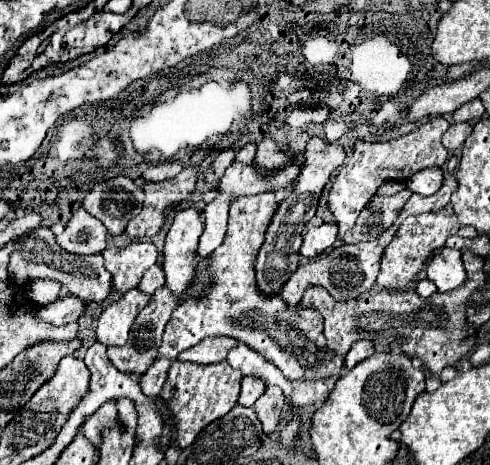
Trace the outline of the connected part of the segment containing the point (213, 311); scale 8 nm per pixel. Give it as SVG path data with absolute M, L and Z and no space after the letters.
M258 193L230 201L224 243L208 257L206 269L212 275L212 281L204 293L180 303L166 323L158 357L154 365L140 377L146 397L160 395L168 377L168 369L180 351L214 335L234 337L246 343L274 363L290 381L328 379L332 375L340 377L344 357L326 347L326 339L322 335L322 317L314 309L288 307L280 295L264 295L258 289L254 271L256 253L264 243L264 229L268 227L276 207L278 199L274 193Z

